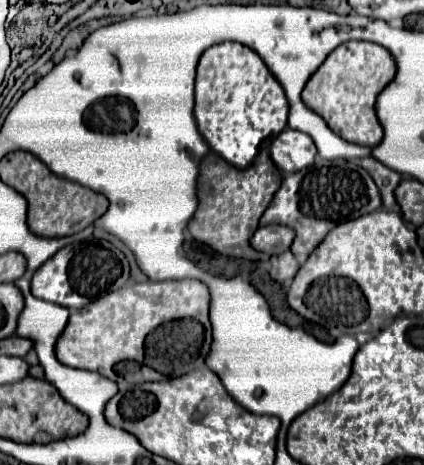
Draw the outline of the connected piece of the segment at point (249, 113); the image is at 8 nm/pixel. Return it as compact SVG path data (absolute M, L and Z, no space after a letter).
M223 42L201 54L195 84L197 128L209 148L229 164L237 168L251 166L261 142L277 136L287 126L287 118L289 100L281 84L251 48L237 42Z

